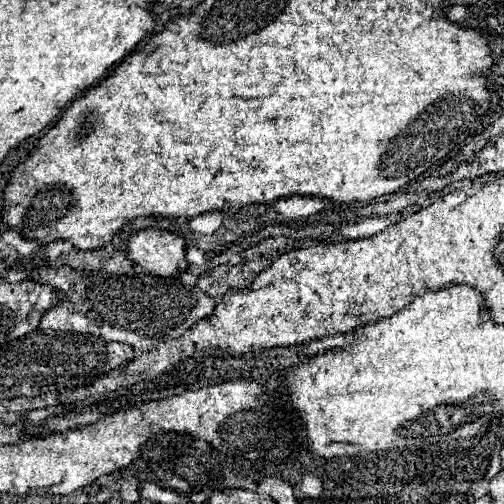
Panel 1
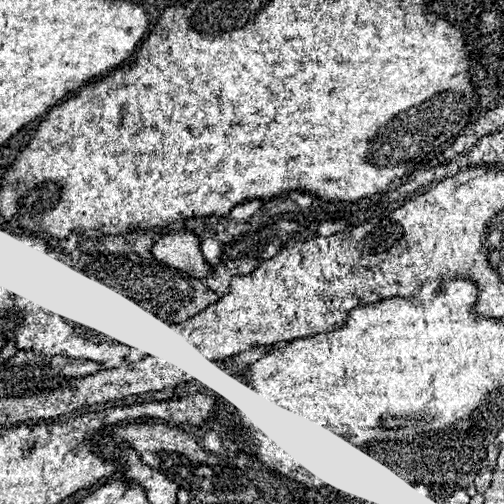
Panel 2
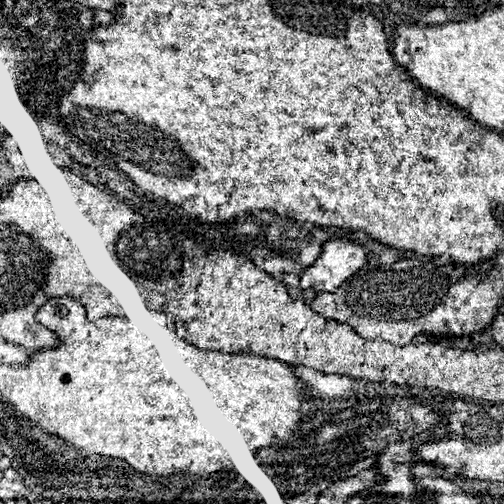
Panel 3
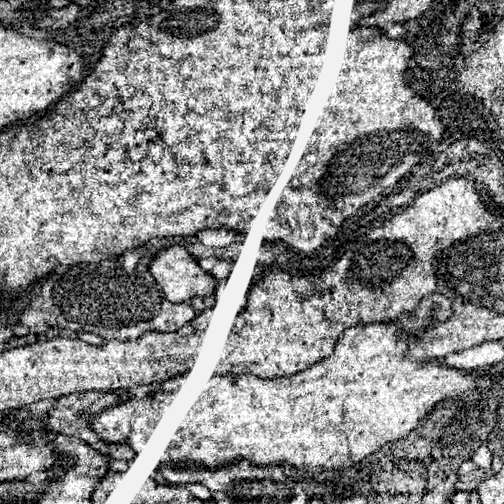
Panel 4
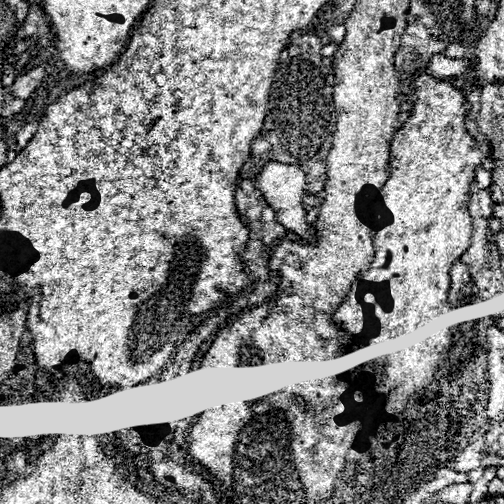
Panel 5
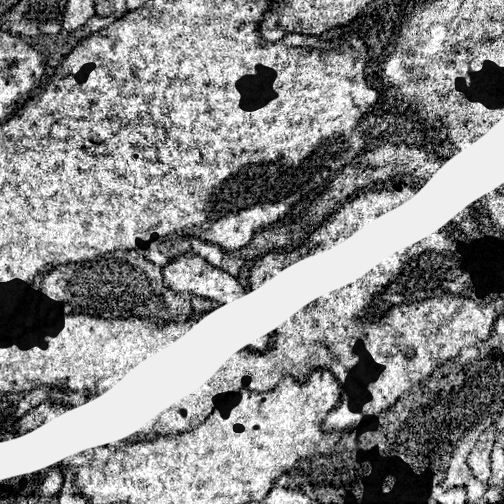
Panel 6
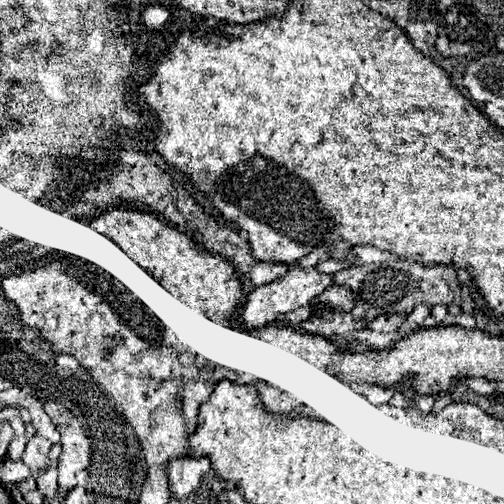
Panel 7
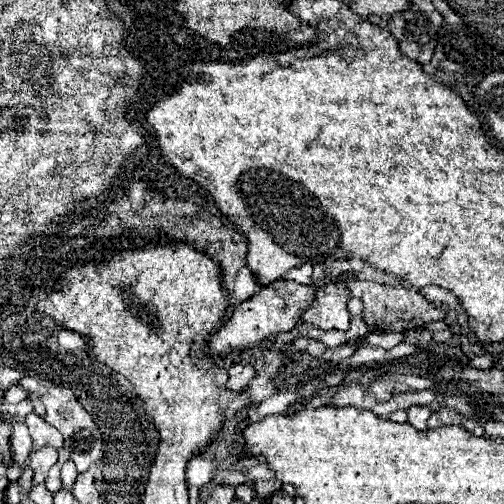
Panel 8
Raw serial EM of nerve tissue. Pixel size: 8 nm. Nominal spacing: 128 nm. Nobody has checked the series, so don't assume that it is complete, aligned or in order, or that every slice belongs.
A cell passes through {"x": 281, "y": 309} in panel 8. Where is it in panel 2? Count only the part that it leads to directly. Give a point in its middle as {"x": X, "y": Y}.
{"x": 180, "y": 250}

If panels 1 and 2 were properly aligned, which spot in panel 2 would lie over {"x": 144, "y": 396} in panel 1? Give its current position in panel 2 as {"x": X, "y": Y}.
{"x": 140, "y": 403}

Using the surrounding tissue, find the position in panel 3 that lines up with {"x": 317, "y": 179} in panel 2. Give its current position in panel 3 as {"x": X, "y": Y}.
{"x": 218, "y": 185}

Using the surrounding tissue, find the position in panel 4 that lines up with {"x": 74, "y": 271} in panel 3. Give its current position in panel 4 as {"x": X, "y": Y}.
{"x": 432, "y": 271}

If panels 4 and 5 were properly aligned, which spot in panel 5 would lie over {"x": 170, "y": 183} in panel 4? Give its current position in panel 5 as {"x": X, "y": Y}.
{"x": 185, "y": 175}

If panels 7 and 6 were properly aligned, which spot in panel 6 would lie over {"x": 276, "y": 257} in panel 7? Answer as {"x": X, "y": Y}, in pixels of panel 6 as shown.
{"x": 223, "y": 251}

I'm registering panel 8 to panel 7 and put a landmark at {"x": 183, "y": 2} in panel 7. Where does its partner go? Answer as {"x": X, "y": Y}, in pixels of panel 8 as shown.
{"x": 172, "y": 23}

